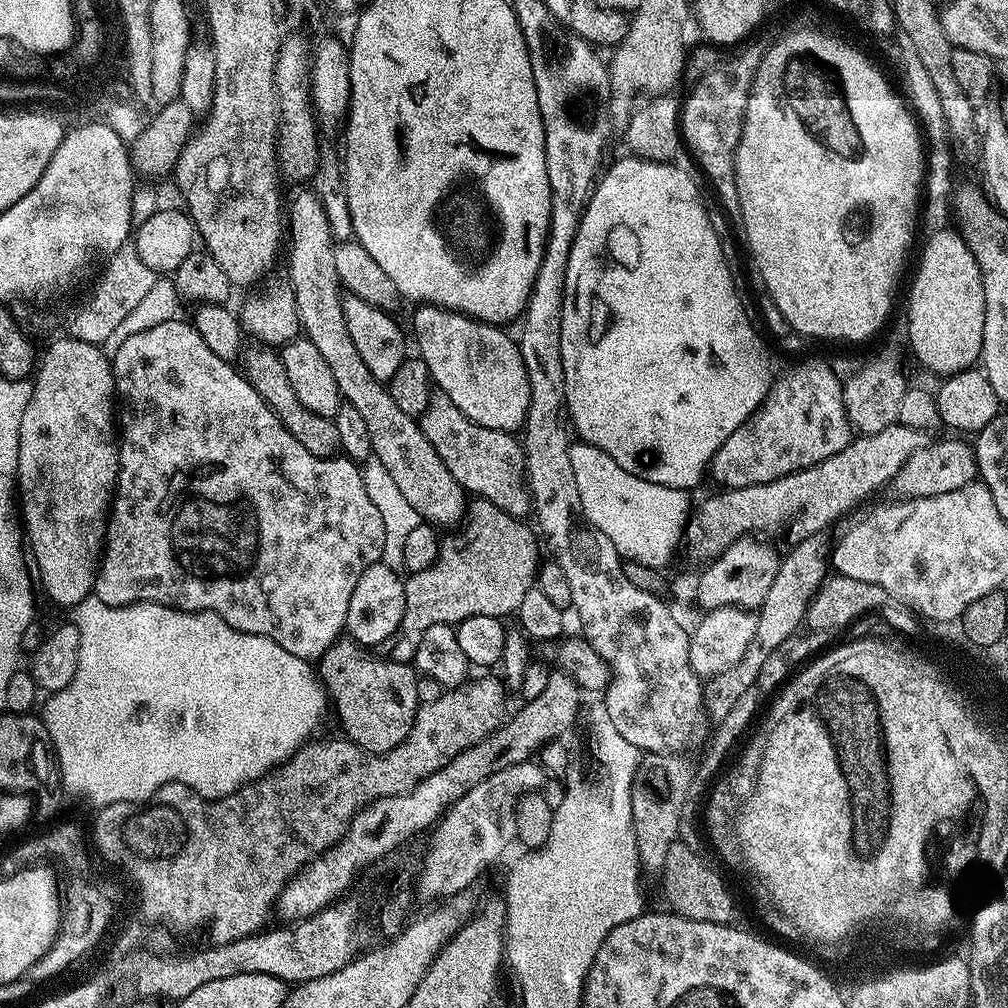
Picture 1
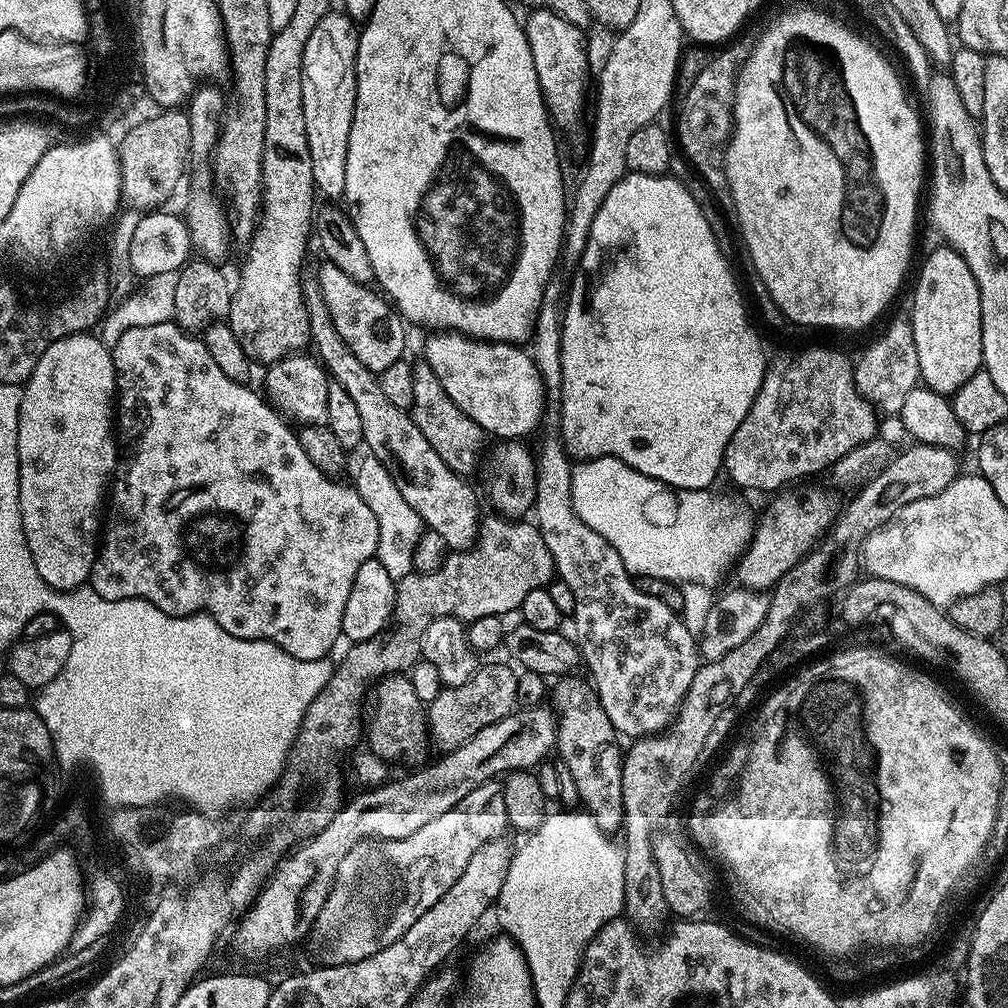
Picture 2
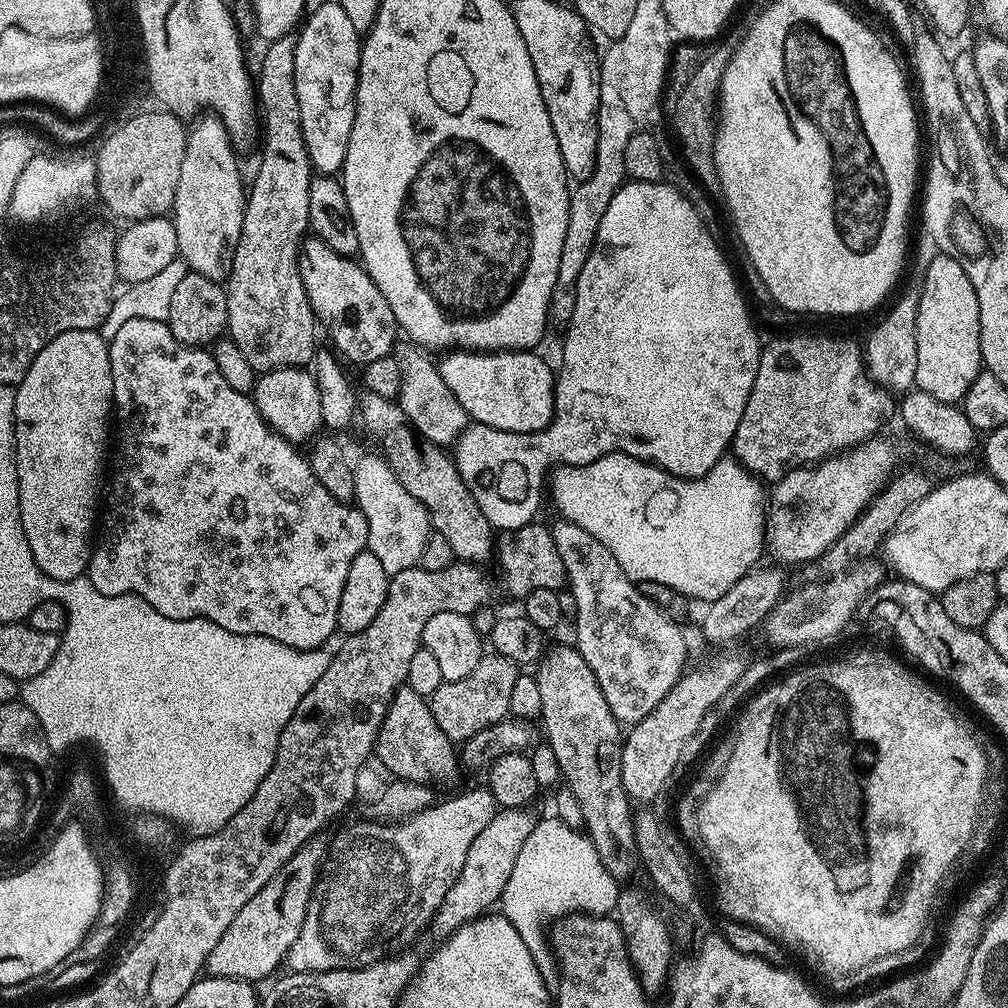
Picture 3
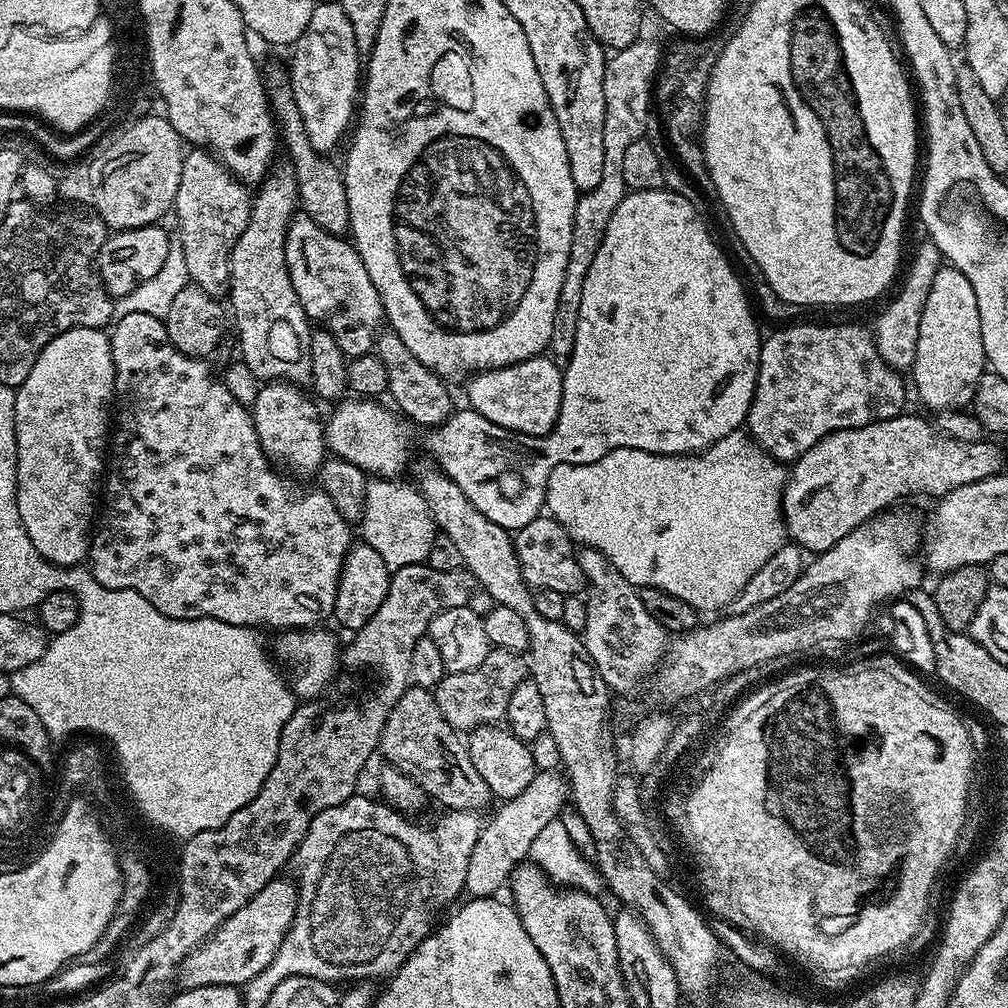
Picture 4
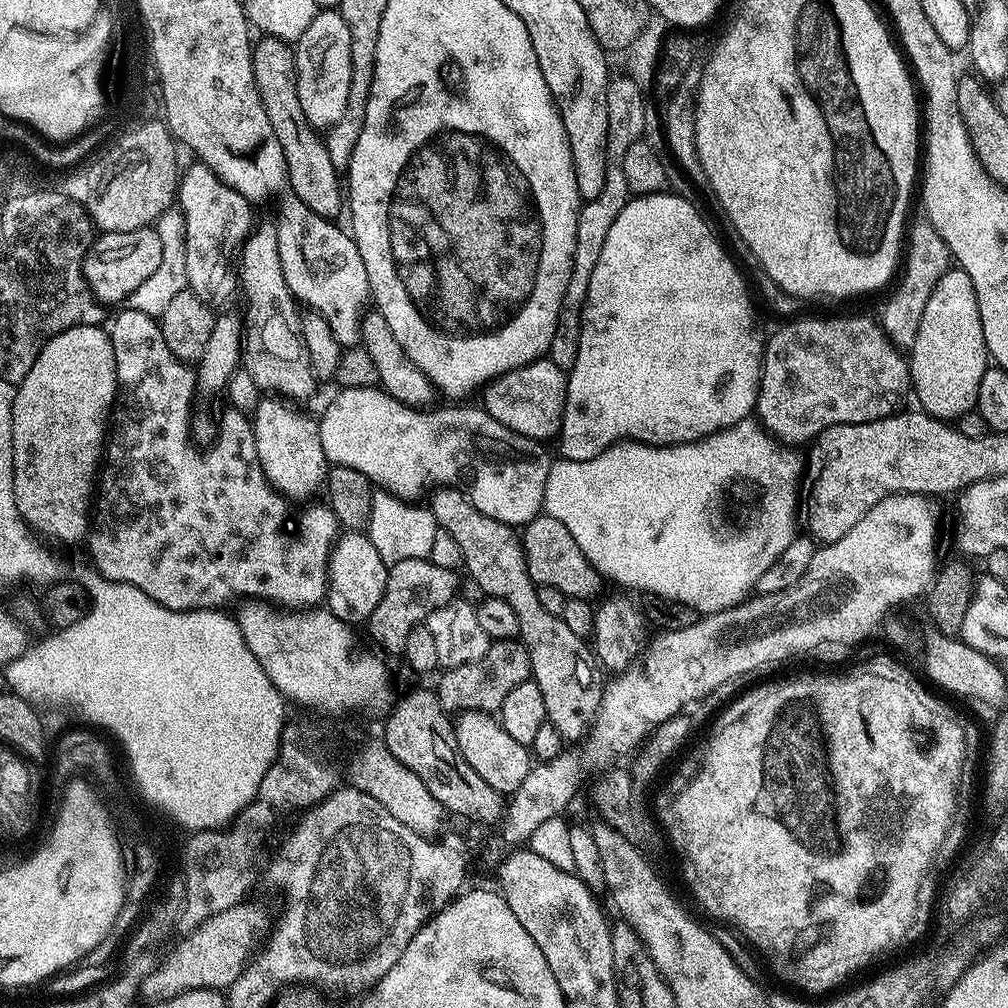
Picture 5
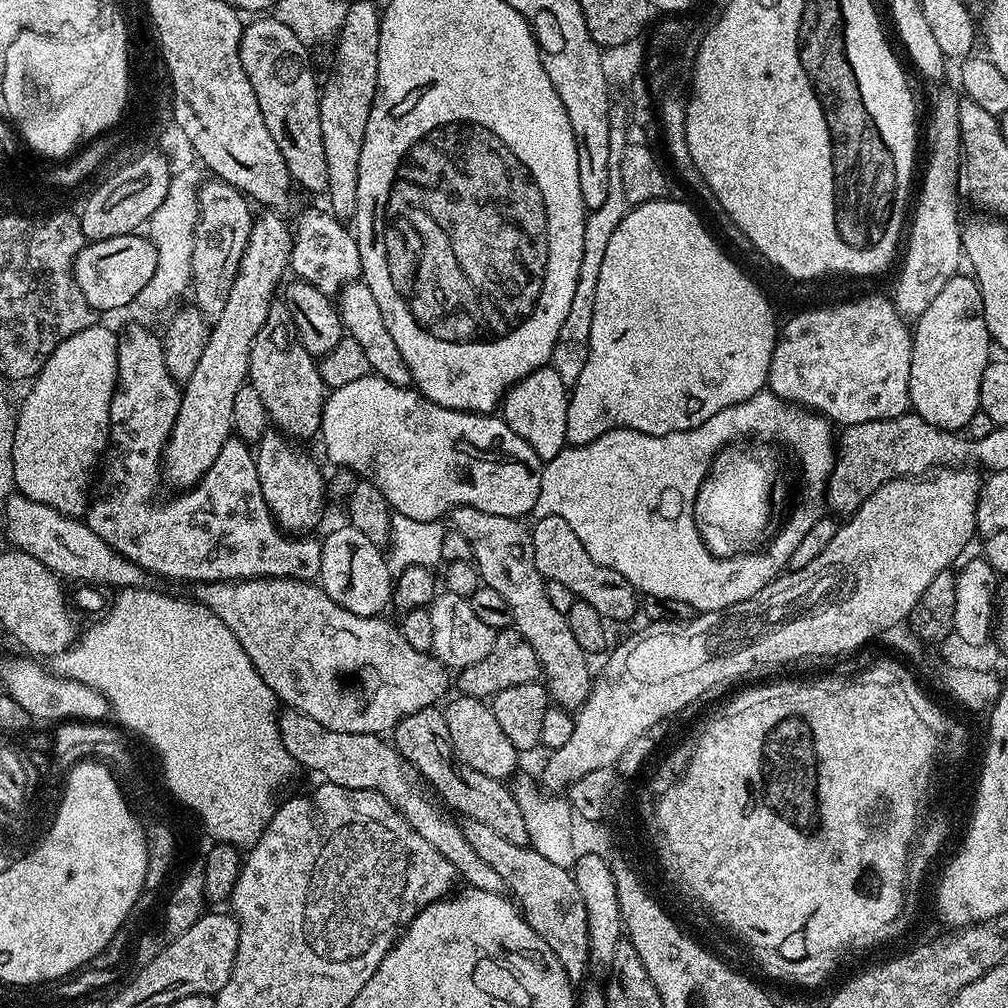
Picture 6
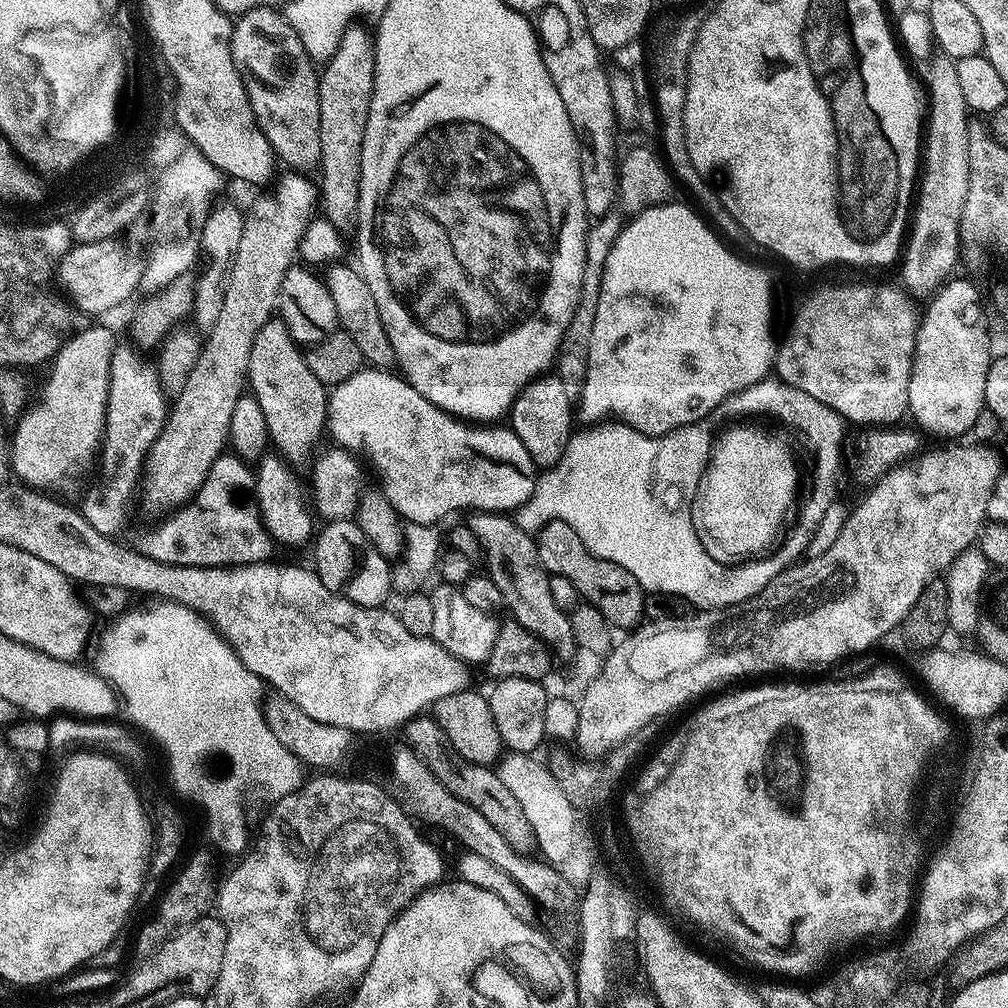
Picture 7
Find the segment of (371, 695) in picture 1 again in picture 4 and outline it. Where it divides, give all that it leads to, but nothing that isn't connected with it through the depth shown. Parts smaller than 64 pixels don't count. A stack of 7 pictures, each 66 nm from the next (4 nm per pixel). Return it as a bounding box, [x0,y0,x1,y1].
[379,686,494,813]

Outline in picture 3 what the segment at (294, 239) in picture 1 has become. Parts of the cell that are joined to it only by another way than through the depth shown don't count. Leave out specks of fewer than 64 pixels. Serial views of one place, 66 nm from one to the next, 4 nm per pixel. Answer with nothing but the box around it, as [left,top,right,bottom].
[358,391,494,562]

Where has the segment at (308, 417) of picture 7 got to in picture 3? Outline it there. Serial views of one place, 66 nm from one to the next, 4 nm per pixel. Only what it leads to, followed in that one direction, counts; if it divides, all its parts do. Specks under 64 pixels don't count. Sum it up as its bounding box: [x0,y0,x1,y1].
[226,34,318,374]

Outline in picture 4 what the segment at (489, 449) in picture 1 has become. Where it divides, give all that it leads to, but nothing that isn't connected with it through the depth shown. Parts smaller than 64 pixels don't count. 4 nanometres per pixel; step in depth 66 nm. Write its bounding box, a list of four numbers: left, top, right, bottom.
[374,331,454,426]

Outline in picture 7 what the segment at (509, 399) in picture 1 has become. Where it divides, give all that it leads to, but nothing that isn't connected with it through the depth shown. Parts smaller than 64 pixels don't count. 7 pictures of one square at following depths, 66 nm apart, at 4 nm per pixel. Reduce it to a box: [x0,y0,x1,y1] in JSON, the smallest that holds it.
[510,374,574,470]

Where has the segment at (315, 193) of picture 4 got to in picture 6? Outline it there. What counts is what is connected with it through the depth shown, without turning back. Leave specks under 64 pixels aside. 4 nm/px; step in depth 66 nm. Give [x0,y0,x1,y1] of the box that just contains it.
[240,14,327,193]

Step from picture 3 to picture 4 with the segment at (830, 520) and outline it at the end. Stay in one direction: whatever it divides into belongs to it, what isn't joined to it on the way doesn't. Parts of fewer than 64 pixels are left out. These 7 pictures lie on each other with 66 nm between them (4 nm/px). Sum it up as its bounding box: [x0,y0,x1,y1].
[782,414,1001,554]

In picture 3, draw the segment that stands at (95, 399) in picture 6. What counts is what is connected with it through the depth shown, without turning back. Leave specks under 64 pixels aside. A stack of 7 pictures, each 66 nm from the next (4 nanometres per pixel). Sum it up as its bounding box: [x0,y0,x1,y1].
[14,330,114,581]

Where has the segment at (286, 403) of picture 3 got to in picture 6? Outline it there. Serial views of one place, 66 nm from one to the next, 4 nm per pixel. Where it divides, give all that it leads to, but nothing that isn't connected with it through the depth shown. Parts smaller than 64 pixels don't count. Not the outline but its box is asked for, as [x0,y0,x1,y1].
[255,430,326,534]

